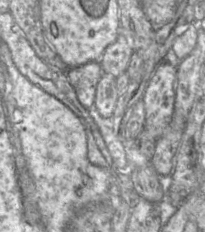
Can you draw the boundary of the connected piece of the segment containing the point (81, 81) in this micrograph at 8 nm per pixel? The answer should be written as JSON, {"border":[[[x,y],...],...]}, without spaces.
{"border":[[[88,62],[81,66],[69,68],[67,78],[75,90],[77,99],[87,110],[95,110],[95,92],[103,70],[99,62]]]}

